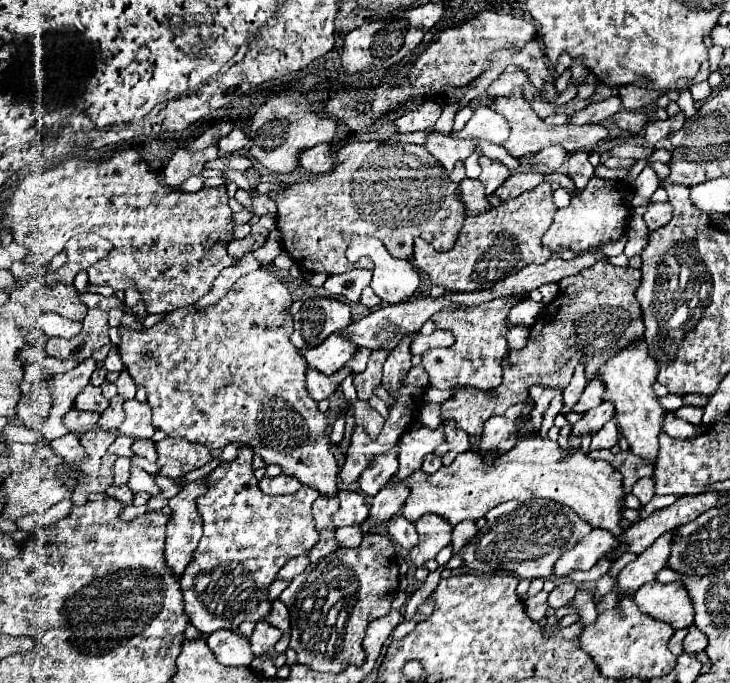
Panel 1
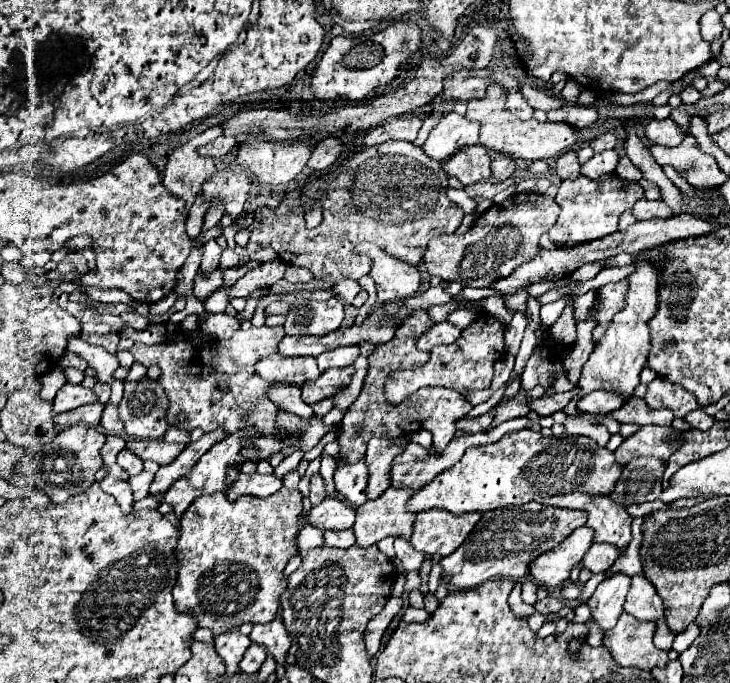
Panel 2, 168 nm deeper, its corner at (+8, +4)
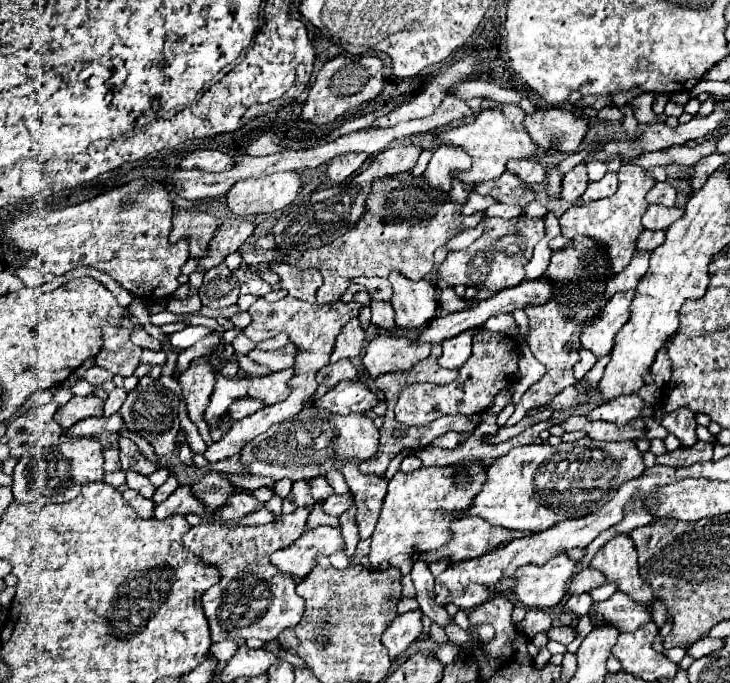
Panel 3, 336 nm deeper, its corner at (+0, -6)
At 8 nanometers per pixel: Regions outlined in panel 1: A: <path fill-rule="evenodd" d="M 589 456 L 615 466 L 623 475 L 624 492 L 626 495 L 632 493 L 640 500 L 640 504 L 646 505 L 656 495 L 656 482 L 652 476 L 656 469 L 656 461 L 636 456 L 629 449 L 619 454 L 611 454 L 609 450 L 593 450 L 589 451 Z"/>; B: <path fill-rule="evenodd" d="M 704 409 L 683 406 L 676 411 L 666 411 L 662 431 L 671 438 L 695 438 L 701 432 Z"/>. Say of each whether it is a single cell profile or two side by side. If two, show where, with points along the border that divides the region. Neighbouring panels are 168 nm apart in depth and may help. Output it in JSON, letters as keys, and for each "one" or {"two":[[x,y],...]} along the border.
{"A":{"two":[[651,476],[643,476],[633,486],[632,492]]},"B":{"two":[[675,411],[674,413],[677,416],[695,425],[700,425]]}}

